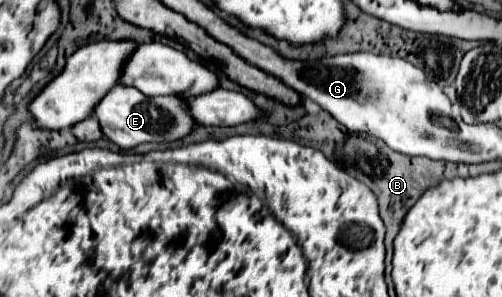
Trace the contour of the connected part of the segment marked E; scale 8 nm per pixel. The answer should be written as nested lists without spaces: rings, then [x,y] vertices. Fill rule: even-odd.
[[[114,86],[94,108],[94,116],[98,118],[100,130],[104,138],[128,150],[142,142],[174,142],[184,138],[196,124],[188,120],[184,108],[180,108],[180,96],[144,96],[136,92],[136,88]]]

